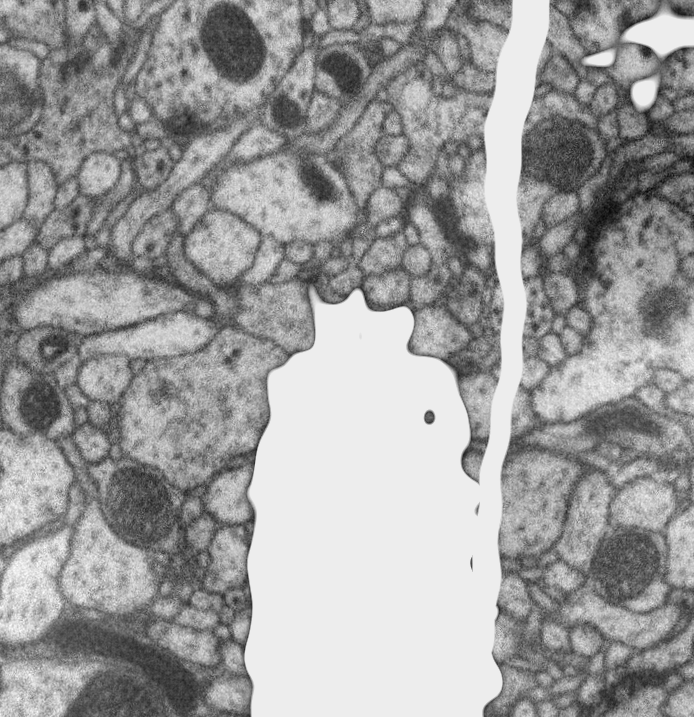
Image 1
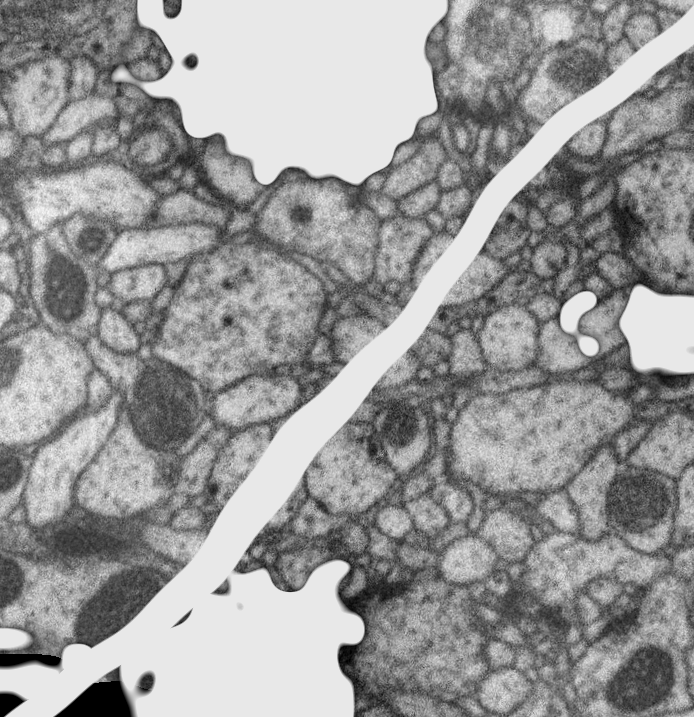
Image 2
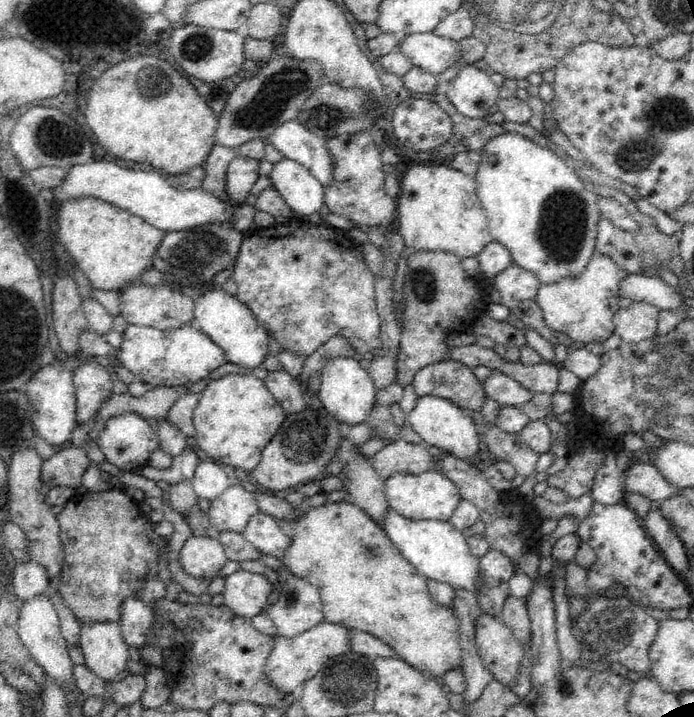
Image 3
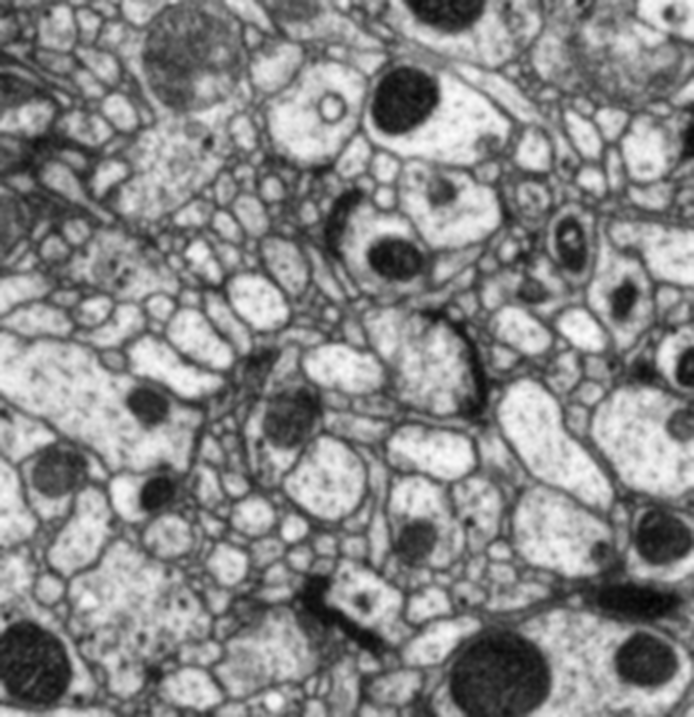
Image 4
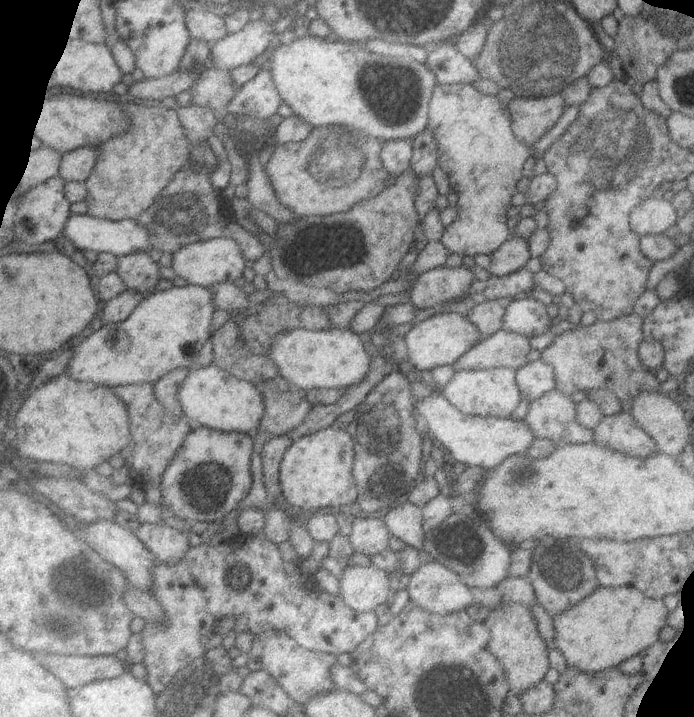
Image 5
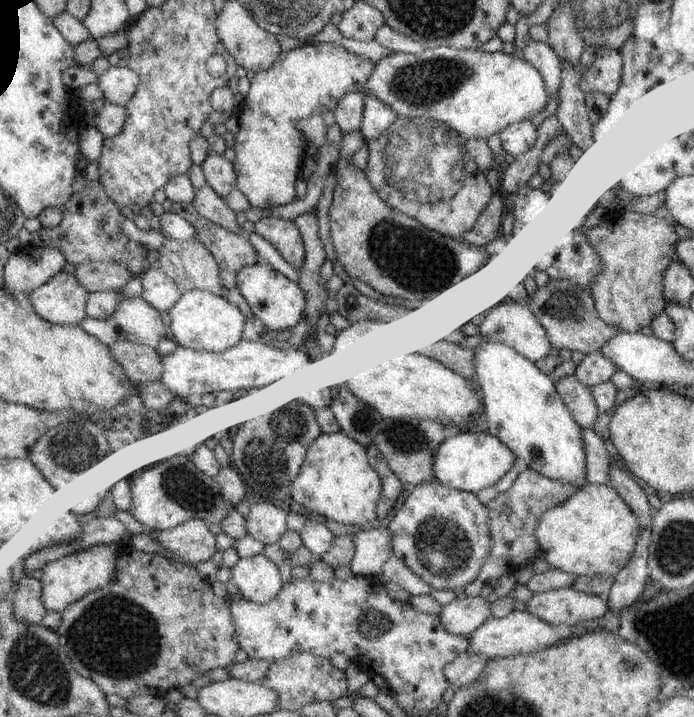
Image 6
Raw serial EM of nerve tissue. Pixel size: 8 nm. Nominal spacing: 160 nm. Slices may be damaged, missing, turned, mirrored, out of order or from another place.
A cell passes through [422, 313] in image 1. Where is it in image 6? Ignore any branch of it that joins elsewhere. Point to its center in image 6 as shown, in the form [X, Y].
[280, 304]

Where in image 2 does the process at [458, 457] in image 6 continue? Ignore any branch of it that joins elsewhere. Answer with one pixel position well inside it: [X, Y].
[262, 399]

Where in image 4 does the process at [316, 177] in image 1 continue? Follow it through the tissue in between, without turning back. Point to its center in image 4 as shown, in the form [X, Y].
[414, 112]

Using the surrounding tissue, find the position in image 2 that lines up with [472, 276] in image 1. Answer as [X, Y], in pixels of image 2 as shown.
[519, 216]

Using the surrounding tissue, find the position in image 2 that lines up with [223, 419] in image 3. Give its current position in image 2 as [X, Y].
[344, 475]

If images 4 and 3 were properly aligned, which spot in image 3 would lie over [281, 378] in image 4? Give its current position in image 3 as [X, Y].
[354, 426]

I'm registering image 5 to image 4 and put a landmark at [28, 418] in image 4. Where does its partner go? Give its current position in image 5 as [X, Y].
[614, 541]

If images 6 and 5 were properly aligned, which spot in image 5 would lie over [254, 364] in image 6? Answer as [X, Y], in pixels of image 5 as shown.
[421, 406]

